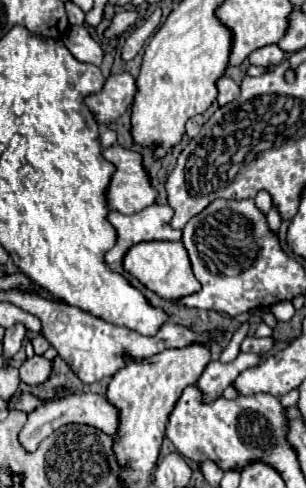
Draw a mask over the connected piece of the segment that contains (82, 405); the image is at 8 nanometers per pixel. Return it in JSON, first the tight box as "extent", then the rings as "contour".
{"extent":[20,394,120,452],"contour":[[[74,394],[74,396],[60,398],[60,400],[52,400],[28,414],[28,422],[20,432],[20,444],[28,452],[32,452],[38,448],[40,440],[50,436],[54,430],[58,430],[64,424],[88,424],[110,436],[116,436],[116,426],[120,426],[120,414],[116,414],[116,406],[112,406],[108,398],[100,394]]]}

